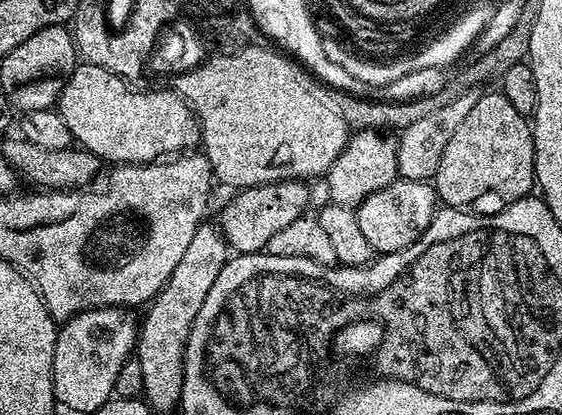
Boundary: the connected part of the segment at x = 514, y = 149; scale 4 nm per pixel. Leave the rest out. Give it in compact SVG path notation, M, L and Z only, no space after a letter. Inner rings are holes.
M499 90L481 94L474 109L458 125L450 145L442 153L434 186L444 207L467 208L483 195L497 195L503 201L522 199L533 190L536 158L531 122Z

